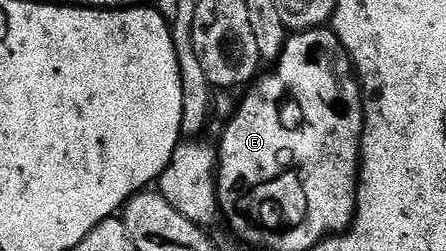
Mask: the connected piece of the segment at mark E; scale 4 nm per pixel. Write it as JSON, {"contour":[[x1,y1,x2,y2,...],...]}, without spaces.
{"contour":[[320,27,318,29,305,29,295,31,286,38,286,43,282,54,277,60,275,73,264,72,244,92,247,93,238,102,235,113,226,122,227,125,223,129,223,138,217,141,217,183,220,188,228,187,228,189,236,189,243,184,254,187,255,193,259,193,259,197,263,197,263,201,271,201,271,196,275,196,275,201,283,201,283,197,287,197,287,189,293,187,291,182,294,172,305,172,305,180,307,181,307,189,311,189,311,193,307,193,307,197,311,197,311,205,307,205,307,201,303,201,303,197,299,197,299,193,295,193,295,207,292,207,291,201,283,201,283,213,291,213,292,217,296,217,299,225,303,225,304,219,310,218,310,213,315,213,315,217,320,217,321,225,327,228,335,228,332,230,342,231,350,226,357,212,357,190,361,180,361,150,363,148,363,126,365,124,365,94,360,78,357,76,357,68,352,60,347,48,343,46,341,39,335,34,335,30,330,27]]}

